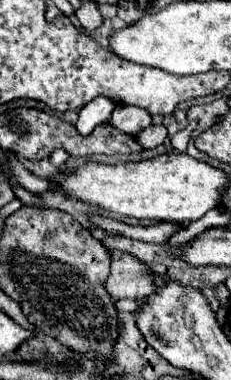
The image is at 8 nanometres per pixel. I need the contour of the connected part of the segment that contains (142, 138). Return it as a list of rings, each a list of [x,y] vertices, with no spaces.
[[[150,125],[148,129],[144,129],[136,135],[136,141],[144,149],[154,149],[154,147],[162,145],[164,139],[166,139],[166,127],[164,125]]]

